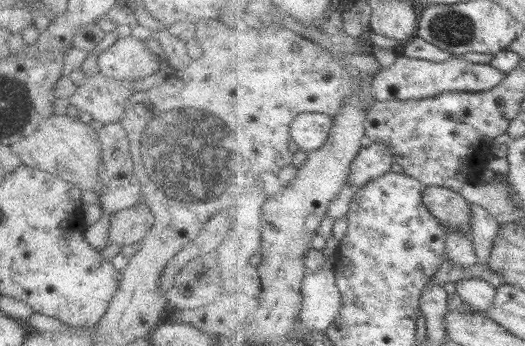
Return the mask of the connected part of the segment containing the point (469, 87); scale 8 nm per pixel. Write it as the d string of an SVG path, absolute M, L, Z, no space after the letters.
M404 55L391 68L381 70L373 82L372 95L377 101L392 99L424 100L434 98L446 92L484 92L500 87L508 74L491 63L474 63L462 56L448 61L431 61Z

